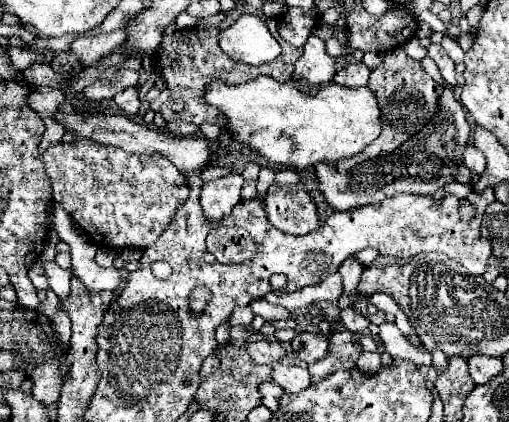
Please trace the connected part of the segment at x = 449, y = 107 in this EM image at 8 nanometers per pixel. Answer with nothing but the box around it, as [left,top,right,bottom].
[315,86,471,210]

